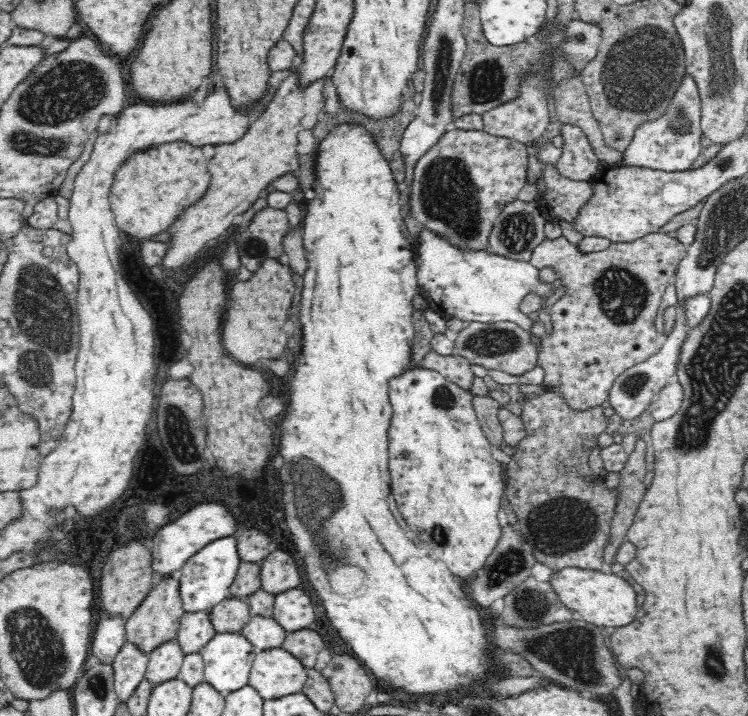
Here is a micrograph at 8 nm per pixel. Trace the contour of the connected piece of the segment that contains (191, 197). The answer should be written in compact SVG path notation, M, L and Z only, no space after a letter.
M185 142L162 144L146 152L138 152L114 176L110 190L110 208L118 228L139 240L154 240L158 234L169 232L185 215L188 208L198 204L208 188L208 160L201 148Z

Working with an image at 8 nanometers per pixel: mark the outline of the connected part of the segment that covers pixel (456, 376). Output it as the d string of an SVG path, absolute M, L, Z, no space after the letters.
M430 350L424 356L422 363L424 363L424 368L443 374L446 380L464 388L464 390L472 389L472 380L475 375L470 369L472 363L467 358L458 354L440 356L437 352Z

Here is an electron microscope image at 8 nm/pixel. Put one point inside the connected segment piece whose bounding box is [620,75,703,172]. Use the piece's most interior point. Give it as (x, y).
(672, 143)

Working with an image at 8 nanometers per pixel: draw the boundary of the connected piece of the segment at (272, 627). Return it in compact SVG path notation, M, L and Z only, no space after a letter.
M253 616L240 633L257 652L280 647L287 635L272 616L270 618Z

